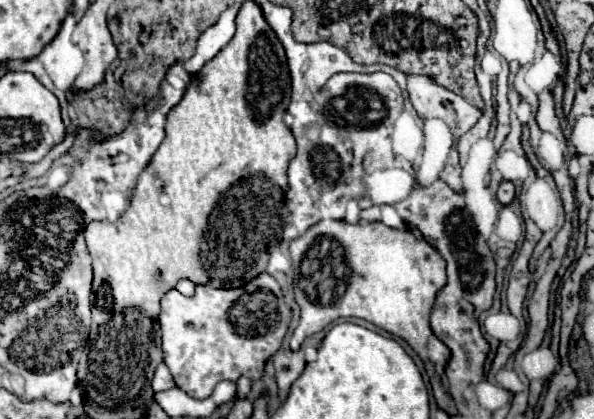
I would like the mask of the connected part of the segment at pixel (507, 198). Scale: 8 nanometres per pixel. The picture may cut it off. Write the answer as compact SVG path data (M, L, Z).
M502 180L496 196L498 196L498 202L500 202L500 204L510 204L512 198L514 198L514 184L508 182L508 180Z

